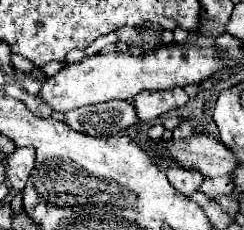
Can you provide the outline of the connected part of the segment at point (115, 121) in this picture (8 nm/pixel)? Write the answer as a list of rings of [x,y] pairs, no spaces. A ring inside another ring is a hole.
[[[108,101],[100,105],[88,105],[64,115],[64,123],[92,137],[118,135],[138,121],[134,105],[130,101]]]

